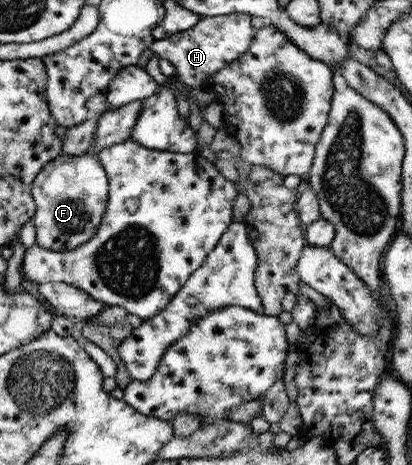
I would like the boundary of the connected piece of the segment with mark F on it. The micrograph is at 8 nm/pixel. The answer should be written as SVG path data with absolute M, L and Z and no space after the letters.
M83 154L81 156L63 156L51 160L42 168L43 176L35 182L35 204L39 204L39 212L35 212L33 225L36 230L36 244L43 248L59 252L79 248L98 234L102 216L106 215L107 203L110 199L109 178L105 166L97 156Z

